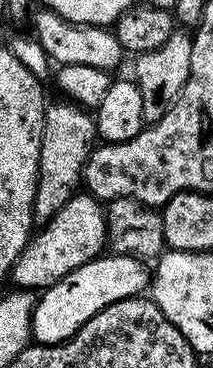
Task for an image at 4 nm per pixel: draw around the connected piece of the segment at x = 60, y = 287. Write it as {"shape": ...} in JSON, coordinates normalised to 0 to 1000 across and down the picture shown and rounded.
{"shape":[[[488,688],[465,704],[432,704],[404,720],[347,731],[347,742],[310,742],[310,753],[291,753],[254,774],[183,793],[169,837],[150,853],[155,924],[188,938],[305,932],[352,916],[366,894],[385,894],[385,883],[404,883],[404,872],[423,872],[423,861],[441,861],[441,851],[479,851],[479,840],[498,840],[498,829],[535,829],[535,818],[671,804],[704,780],[704,736],[700,728],[676,726],[690,726],[681,707],[638,704],[624,693]]]}

